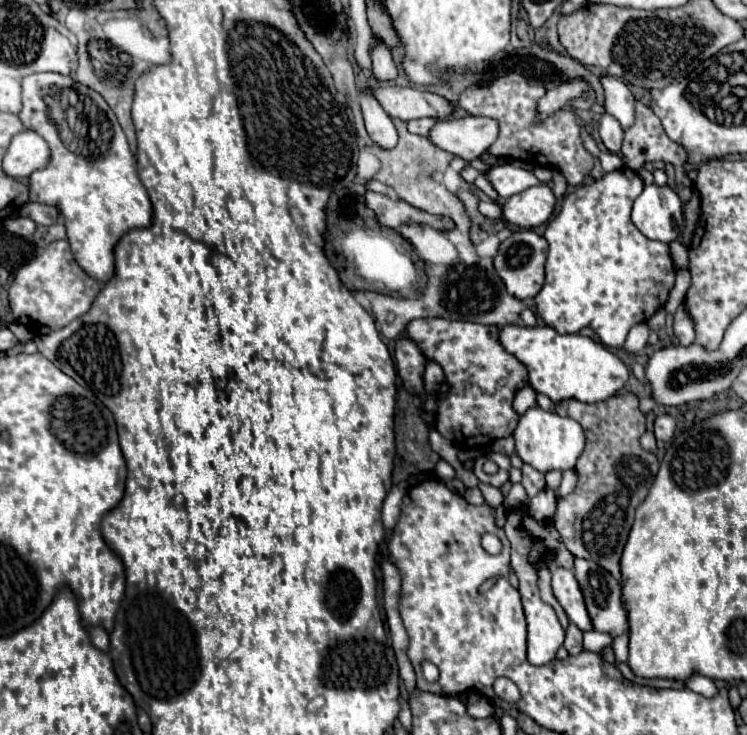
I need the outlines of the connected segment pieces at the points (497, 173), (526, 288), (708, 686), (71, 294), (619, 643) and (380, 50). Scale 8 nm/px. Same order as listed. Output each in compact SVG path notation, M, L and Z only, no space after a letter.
M502 164L502 166L494 166L486 172L486 178L490 182L490 186L498 192L500 198L510 198L512 194L520 194L530 186L538 186L538 178L524 170L518 168L514 164Z
M534 230L512 232L512 236L500 244L498 254L494 256L494 270L504 282L508 294L512 294L518 300L532 300L542 290L546 254L548 254L548 242Z
M700 674L690 676L690 680L686 682L686 686L688 686L692 692L698 692L698 694L702 694L702 696L706 696L706 698L716 696L716 690L718 690L716 684L714 684L710 678L700 676Z
M58 240L52 242L40 256L18 268L8 292L8 300L16 320L26 324L32 332L34 326L48 326L48 330L54 332L64 328L74 318L86 314L98 292L100 284L78 266L68 240Z
M628 634L618 636L612 646L614 646L614 654L616 654L616 666L620 662L626 662L628 660Z
M378 42L378 46L372 52L372 74L380 82L388 82L398 76L398 68L396 62L392 60L390 48L384 46L382 42Z

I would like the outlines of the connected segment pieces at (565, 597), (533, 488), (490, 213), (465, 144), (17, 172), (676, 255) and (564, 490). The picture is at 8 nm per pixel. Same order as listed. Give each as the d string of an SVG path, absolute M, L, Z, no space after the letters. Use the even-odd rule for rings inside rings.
M554 568L554 572L552 572L552 592L554 592L556 600L560 602L560 606L564 608L564 612L568 614L568 618L580 630L592 630L592 622L588 618L584 598L582 598L582 592L578 588L578 582L576 582L576 576L574 576L572 570Z
M524 464L524 466L522 466L522 482L520 482L520 484L526 488L528 498L536 496L540 490L544 490L544 488L546 488L544 474L542 474L542 472L538 472L538 470L534 470L534 468L532 468L532 466L528 466L528 464Z
M480 200L478 210L480 210L480 214L484 214L486 218L500 218L500 216L502 216L502 208L500 208L496 202L492 202L492 200Z
M464 116L456 120L438 120L428 132L428 140L466 162L484 154L498 136L498 122L482 116Z
M32 130L16 134L4 156L4 172L14 178L28 178L32 172L42 170L50 162L48 142Z
M680 240L670 244L670 256L672 256L672 262L674 262L676 270L688 266L688 248Z
M566 470L566 472L562 474L562 484L560 484L560 488L556 490L556 500L560 500L560 498L568 496L568 494L574 490L576 480L578 480L576 472L574 472L574 470Z

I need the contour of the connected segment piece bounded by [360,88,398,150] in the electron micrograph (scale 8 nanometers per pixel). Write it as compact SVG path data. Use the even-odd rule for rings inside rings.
M368 88L360 96L360 106L366 122L366 132L372 138L372 142L384 150L392 150L392 146L396 146L398 142L398 132L390 116L382 110L382 106L378 104L378 100L372 96Z

